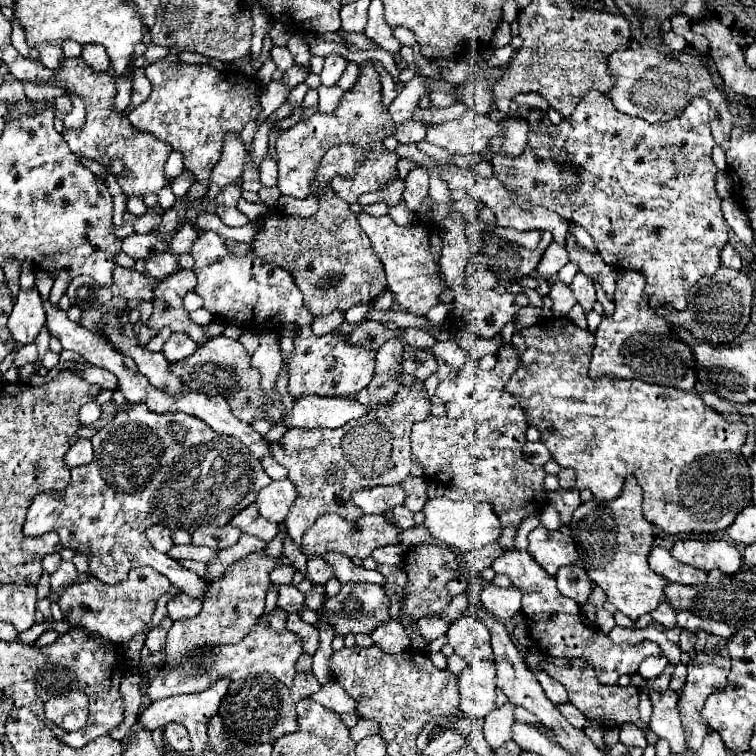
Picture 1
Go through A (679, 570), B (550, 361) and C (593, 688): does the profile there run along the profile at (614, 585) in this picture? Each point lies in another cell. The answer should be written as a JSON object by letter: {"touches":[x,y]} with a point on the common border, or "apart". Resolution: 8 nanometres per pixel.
{"A":{"touches":[653,570]},"B":{"touches":[620,493]},"C":"apart"}

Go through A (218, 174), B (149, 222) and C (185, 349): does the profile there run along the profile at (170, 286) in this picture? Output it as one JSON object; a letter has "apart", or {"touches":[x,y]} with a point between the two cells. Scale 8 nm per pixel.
{"A":"apart","B":"apart","C":{"touches":[187,335]}}

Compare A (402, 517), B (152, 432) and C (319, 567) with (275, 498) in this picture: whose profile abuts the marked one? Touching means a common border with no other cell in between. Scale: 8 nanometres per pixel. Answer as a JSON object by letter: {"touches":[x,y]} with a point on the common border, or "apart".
{"A":"apart","B":{"touches":[261,489]},"C":"apart"}

